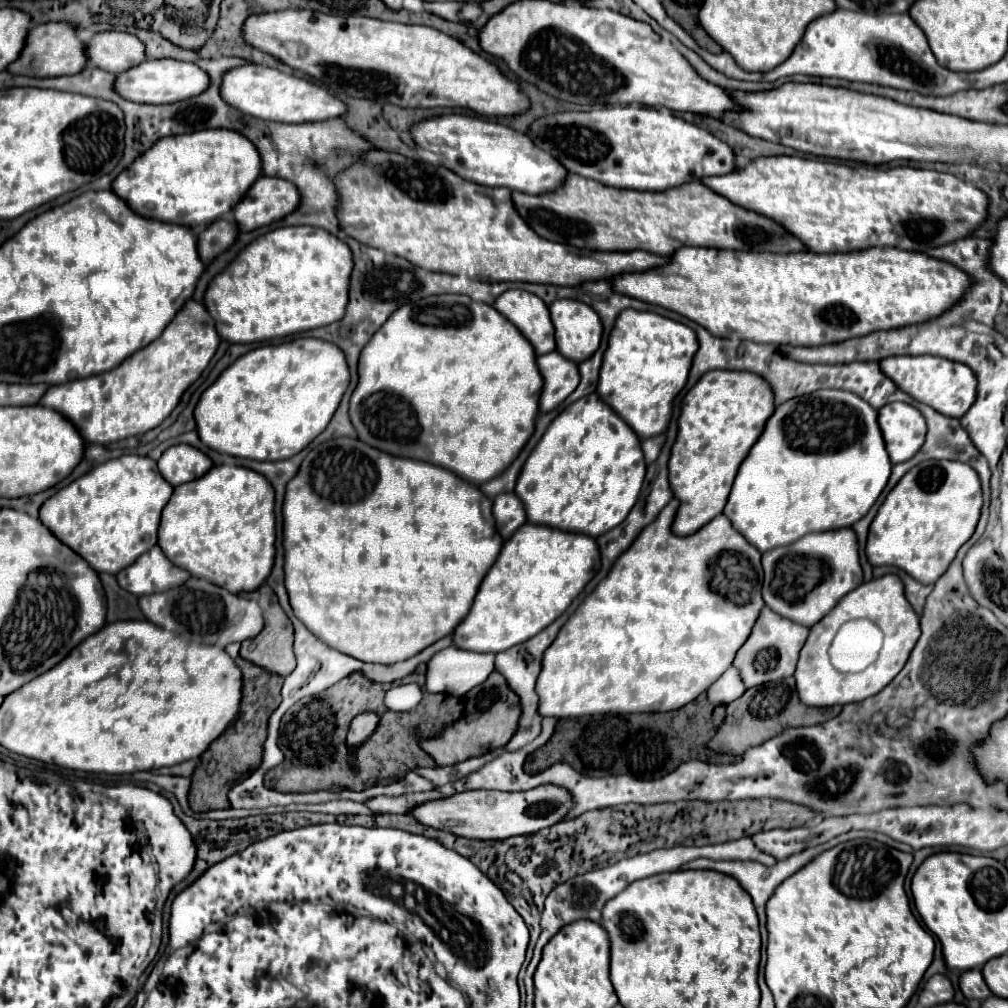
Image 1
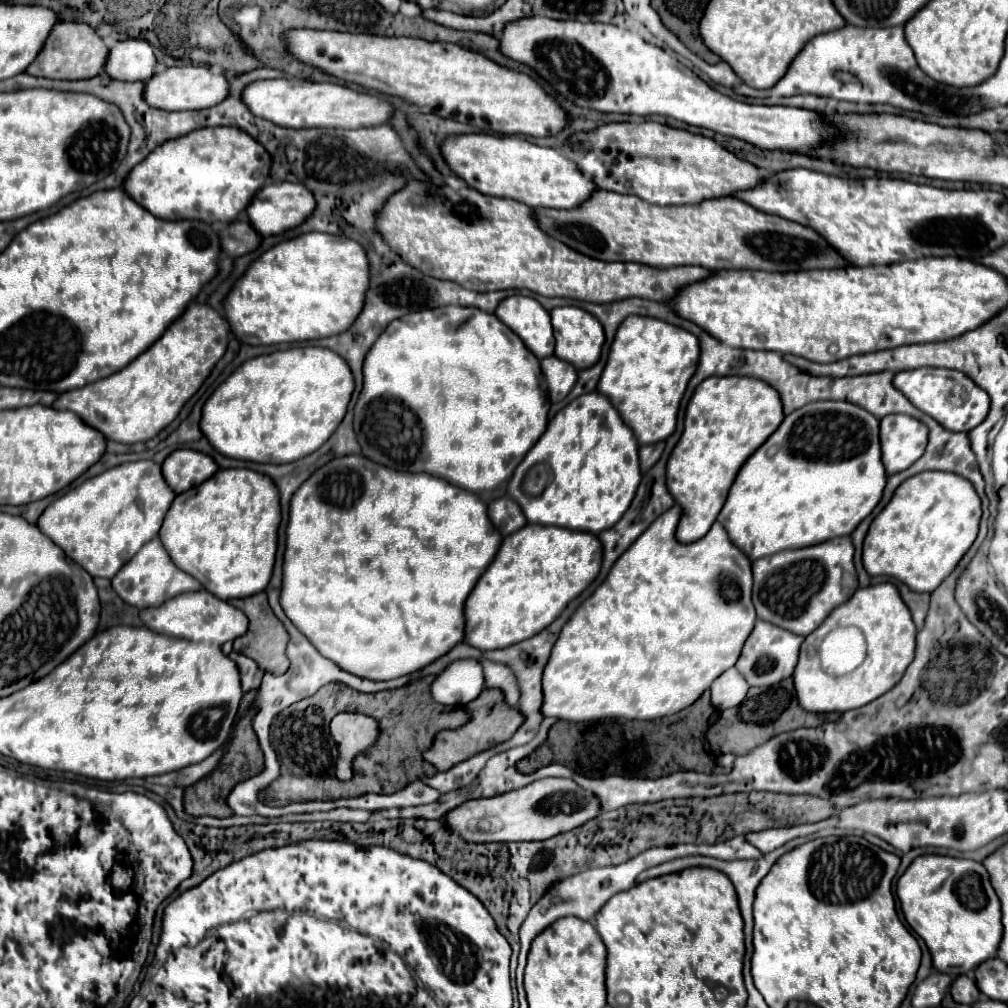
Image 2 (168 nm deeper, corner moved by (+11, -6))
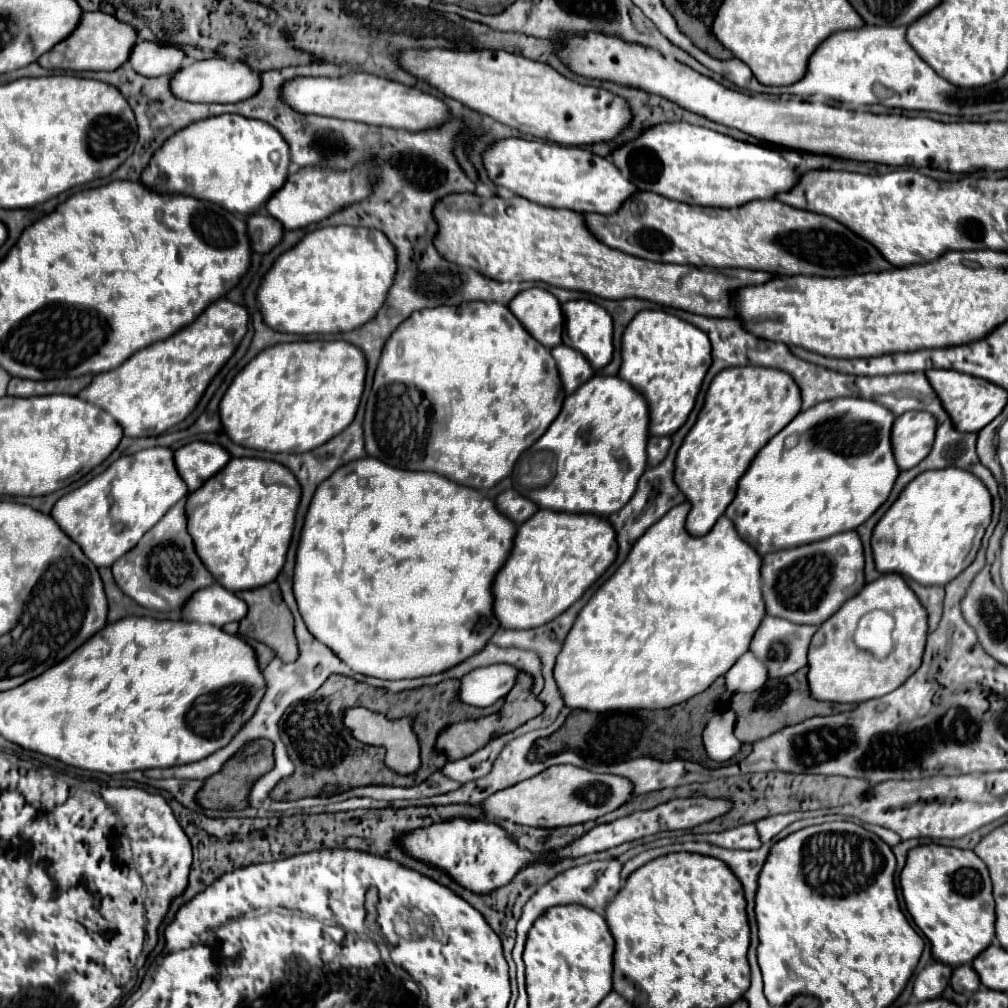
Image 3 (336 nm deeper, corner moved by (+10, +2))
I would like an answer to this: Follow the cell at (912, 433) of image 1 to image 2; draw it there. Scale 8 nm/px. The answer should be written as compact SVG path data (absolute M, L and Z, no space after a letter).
M890 414L880 420L882 462L888 474L912 466L928 444L928 428L912 416Z

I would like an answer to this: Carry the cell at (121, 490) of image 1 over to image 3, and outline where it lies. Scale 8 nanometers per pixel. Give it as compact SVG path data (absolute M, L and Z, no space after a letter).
M155 446L115 460L105 472L57 500L51 516L61 530L103 568L129 552L187 492L175 466L173 450Z

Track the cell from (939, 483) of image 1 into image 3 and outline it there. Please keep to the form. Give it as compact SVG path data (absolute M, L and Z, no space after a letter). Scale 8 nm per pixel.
M943 468L919 474L905 486L873 530L875 566L881 574L899 572L923 586L945 586L977 556L991 516L991 494L971 472Z

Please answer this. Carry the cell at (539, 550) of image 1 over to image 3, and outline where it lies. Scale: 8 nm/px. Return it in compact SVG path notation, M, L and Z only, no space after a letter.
M539 510L519 526L511 556L493 582L493 608L501 626L523 630L551 622L583 596L615 556L617 540L607 518Z

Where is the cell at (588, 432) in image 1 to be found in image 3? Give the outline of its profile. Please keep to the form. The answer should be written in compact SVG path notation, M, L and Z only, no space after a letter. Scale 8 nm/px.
M603 374L593 376L589 382L585 382L585 386L577 388L577 392L565 398L565 406L557 416L557 420L534 443L534 450L546 450L555 455L557 471L555 478L547 486L531 490L529 498L535 500L541 508L557 512L591 512L591 514L609 516L621 510L633 496L637 482L647 466L647 454L645 454L647 438L649 438L649 404L645 396L639 390L635 390L629 382L621 380L619 376L603 376Z

